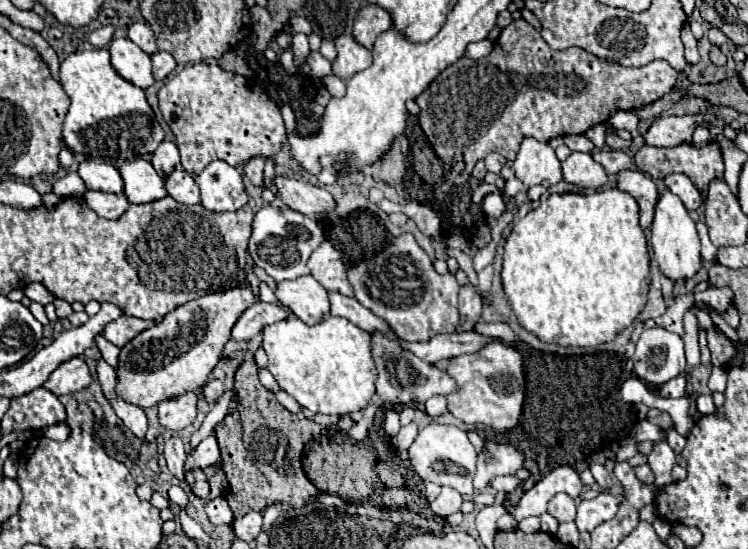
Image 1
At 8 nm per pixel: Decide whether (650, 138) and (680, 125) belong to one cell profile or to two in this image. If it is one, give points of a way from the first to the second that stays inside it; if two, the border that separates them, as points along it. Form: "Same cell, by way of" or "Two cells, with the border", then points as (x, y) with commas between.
Same cell, by way of (676, 122)

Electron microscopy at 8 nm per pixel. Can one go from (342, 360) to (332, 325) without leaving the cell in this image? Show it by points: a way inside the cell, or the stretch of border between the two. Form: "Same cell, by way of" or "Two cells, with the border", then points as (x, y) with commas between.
Same cell, by way of (338, 343)

